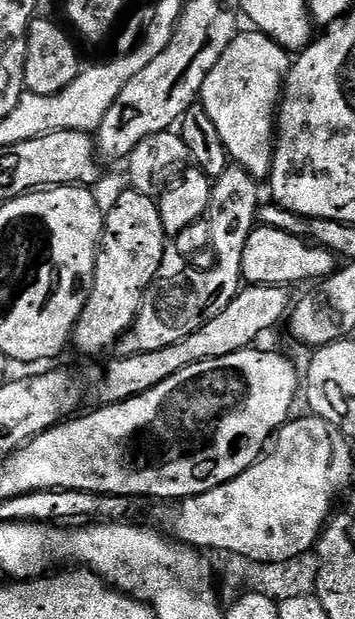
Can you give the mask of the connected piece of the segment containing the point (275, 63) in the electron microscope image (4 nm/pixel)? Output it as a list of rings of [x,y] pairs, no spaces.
[[[248,31],[238,34],[231,46],[223,50],[219,62],[215,62],[211,74],[207,74],[203,82],[199,102],[207,110],[211,122],[215,122],[215,130],[219,130],[219,138],[223,138],[223,146],[229,153],[230,161],[256,178],[265,178],[273,165],[275,113],[279,107],[285,78],[289,75],[291,56],[264,32]]]

